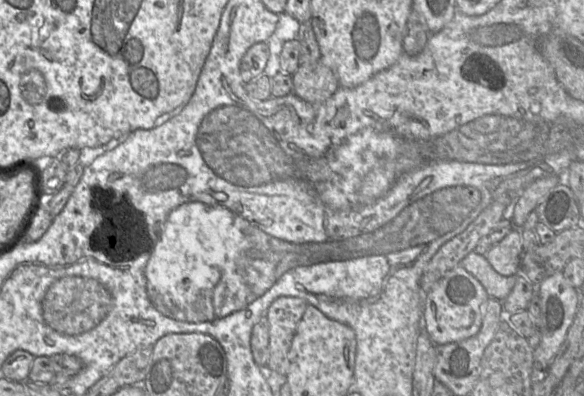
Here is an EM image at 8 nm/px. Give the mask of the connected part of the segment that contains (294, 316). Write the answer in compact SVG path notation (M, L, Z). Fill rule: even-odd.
M281 296L272 302L265 314L269 323L267 367L283 376L288 372L288 353L307 306L303 298Z

